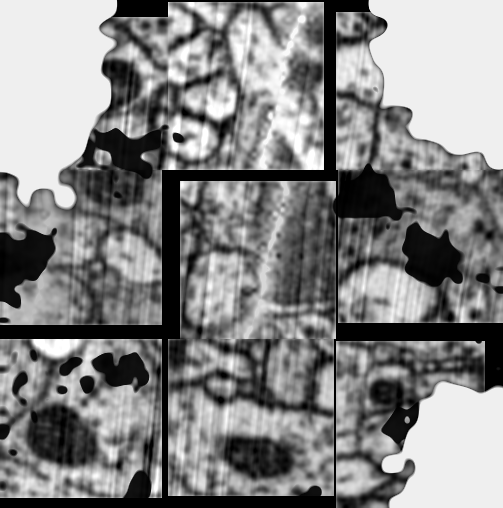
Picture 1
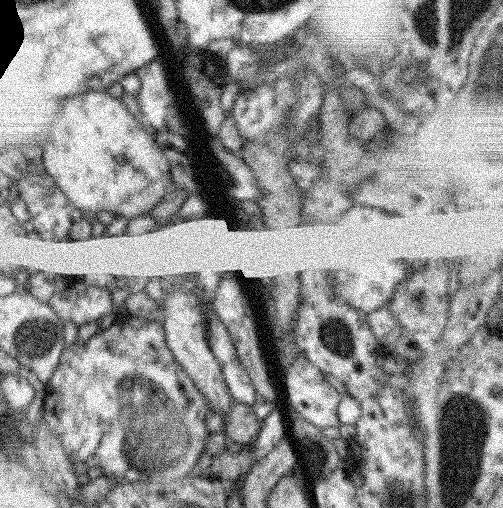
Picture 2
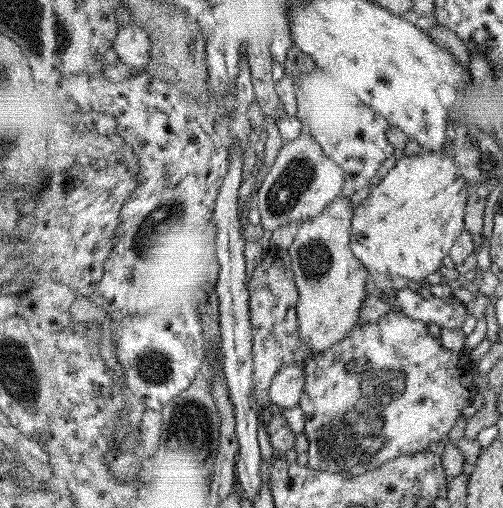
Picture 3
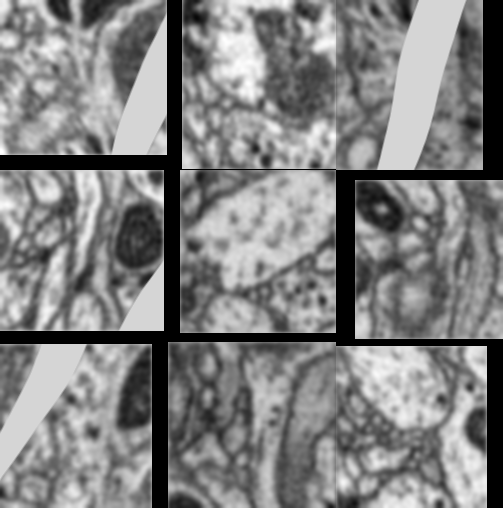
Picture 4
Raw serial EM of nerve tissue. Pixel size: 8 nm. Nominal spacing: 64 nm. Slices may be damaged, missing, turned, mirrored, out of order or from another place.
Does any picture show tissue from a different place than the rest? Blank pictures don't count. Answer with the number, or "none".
1

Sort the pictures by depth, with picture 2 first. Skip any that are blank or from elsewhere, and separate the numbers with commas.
2, 4, 3

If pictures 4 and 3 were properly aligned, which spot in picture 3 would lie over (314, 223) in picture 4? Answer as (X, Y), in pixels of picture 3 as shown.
(341, 53)

